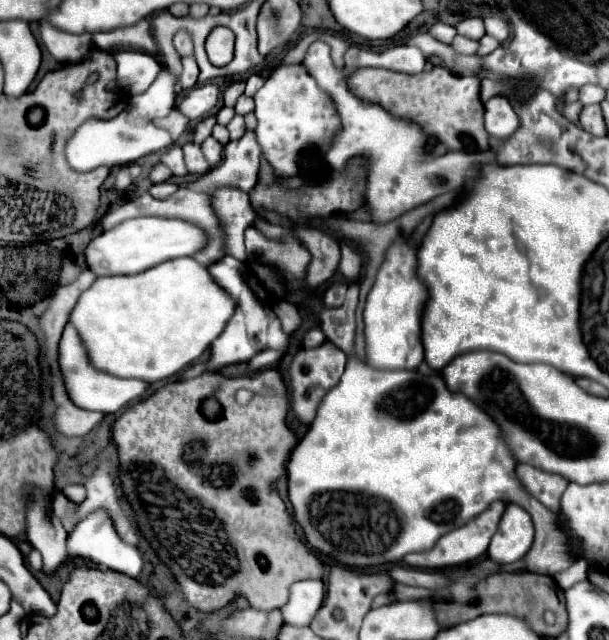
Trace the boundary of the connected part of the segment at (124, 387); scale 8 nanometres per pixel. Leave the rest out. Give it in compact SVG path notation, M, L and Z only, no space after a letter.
M69 324L65 326L61 342L59 342L59 368L63 374L63 382L65 382L65 390L69 394L69 400L75 406L81 406L83 410L95 410L95 412L103 412L103 414L113 414L113 412L123 410L127 404L137 400L149 386L143 380L113 378L105 372L95 370L87 360L87 352L85 352L75 328Z

